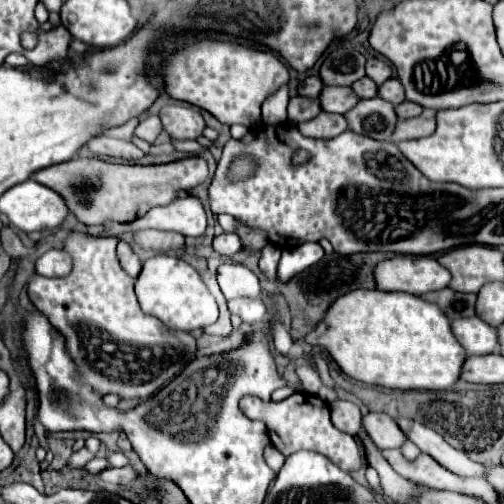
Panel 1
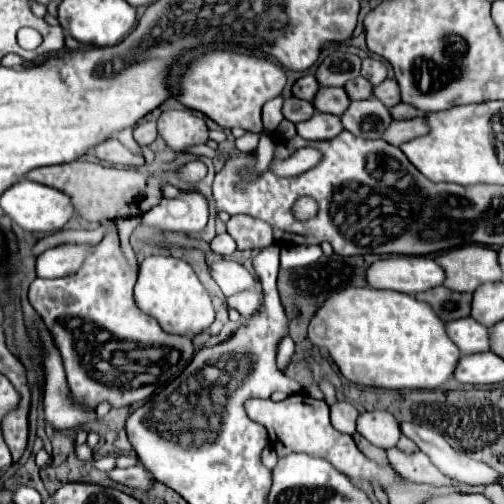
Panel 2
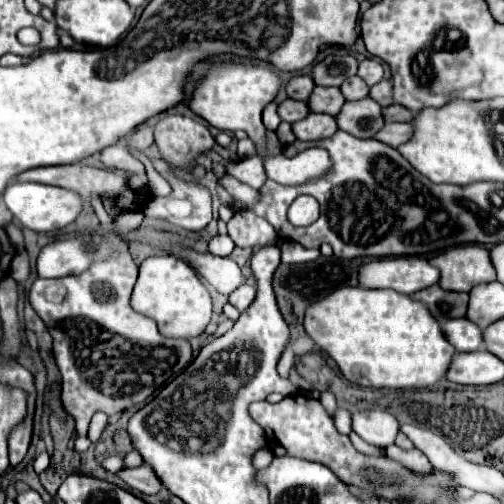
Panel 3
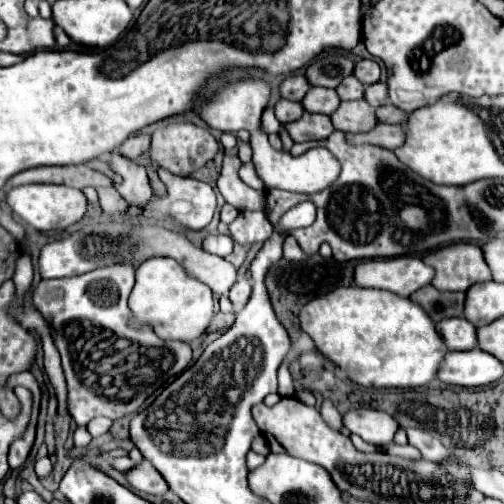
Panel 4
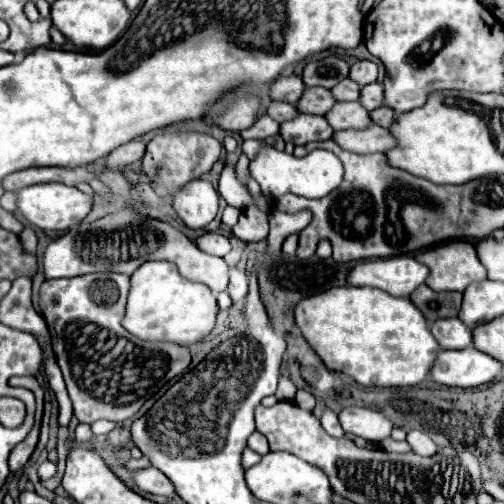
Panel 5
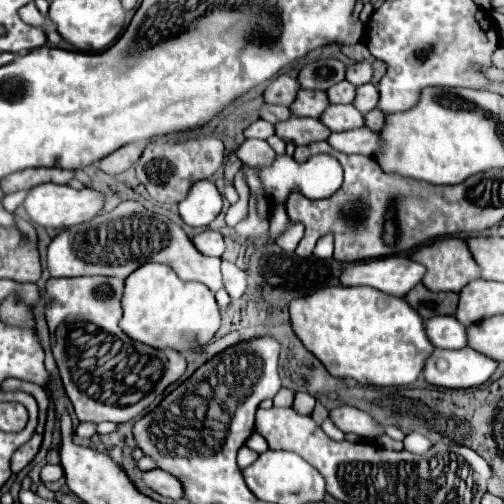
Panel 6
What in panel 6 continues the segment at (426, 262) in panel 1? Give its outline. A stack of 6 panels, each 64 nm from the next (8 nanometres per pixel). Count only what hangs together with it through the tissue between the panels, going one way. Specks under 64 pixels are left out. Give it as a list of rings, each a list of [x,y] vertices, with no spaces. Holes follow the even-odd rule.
[[[386,256],[348,264],[340,274],[342,286],[370,286],[392,296],[406,296],[424,276],[424,266],[402,256]]]

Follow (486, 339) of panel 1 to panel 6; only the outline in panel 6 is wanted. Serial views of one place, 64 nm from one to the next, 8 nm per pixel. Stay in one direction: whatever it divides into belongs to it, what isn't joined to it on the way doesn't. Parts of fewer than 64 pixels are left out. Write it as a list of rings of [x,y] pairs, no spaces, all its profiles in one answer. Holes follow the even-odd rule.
[[[434,316],[426,320],[424,332],[434,348],[458,350],[466,346],[466,328],[454,316]]]

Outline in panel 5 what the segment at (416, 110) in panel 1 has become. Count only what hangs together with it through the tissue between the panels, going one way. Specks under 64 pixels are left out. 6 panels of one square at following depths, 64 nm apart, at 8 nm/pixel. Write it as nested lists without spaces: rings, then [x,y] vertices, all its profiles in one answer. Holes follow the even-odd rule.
[[[386,106],[372,110],[370,116],[372,116],[372,122],[378,124],[378,126],[382,126],[382,128],[390,128],[390,124],[394,122],[394,110],[390,110]]]

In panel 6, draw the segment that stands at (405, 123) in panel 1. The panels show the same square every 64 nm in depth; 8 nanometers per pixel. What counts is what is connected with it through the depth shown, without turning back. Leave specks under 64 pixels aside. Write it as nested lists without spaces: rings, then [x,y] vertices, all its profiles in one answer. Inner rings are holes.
[[[356,128],[356,130],[346,130],[346,132],[336,132],[330,134],[326,140],[332,148],[344,154],[364,154],[370,156],[376,152],[380,144],[380,136],[368,128]]]

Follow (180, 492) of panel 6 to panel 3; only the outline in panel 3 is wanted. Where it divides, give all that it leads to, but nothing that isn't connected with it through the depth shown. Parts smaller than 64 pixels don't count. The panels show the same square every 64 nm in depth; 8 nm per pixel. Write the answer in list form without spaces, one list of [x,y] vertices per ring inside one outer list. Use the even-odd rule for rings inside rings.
[[[146,462],[142,466],[136,466],[136,468],[124,468],[122,472],[118,472],[118,476],[130,488],[134,488],[134,490],[138,490],[142,494],[156,494],[162,488],[160,478],[152,470],[152,466],[148,466]]]

